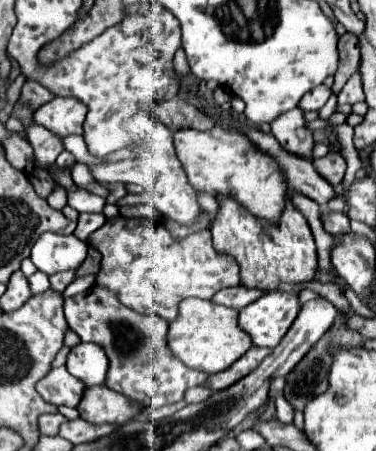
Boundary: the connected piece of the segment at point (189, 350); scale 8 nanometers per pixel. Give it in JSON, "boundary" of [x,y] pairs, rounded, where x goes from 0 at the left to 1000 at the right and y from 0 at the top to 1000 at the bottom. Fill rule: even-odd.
{"boundary":[[[489,663],[473,681],[473,707],[463,707],[447,725],[447,765],[457,787],[495,814],[564,831],[638,796],[670,769],[670,756],[633,725],[633,690],[548,663]]]}

